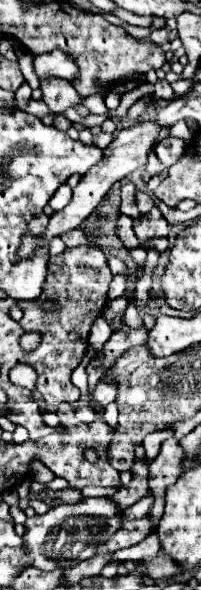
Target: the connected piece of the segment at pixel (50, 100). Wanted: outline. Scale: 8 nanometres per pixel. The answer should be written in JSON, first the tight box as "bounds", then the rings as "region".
{"bounds":[40,77,80,113],"region":[[[46,77],[44,81],[40,81],[40,89],[42,89],[42,101],[50,107],[52,113],[64,113],[66,109],[78,105],[80,101],[70,81],[58,77]]]}

